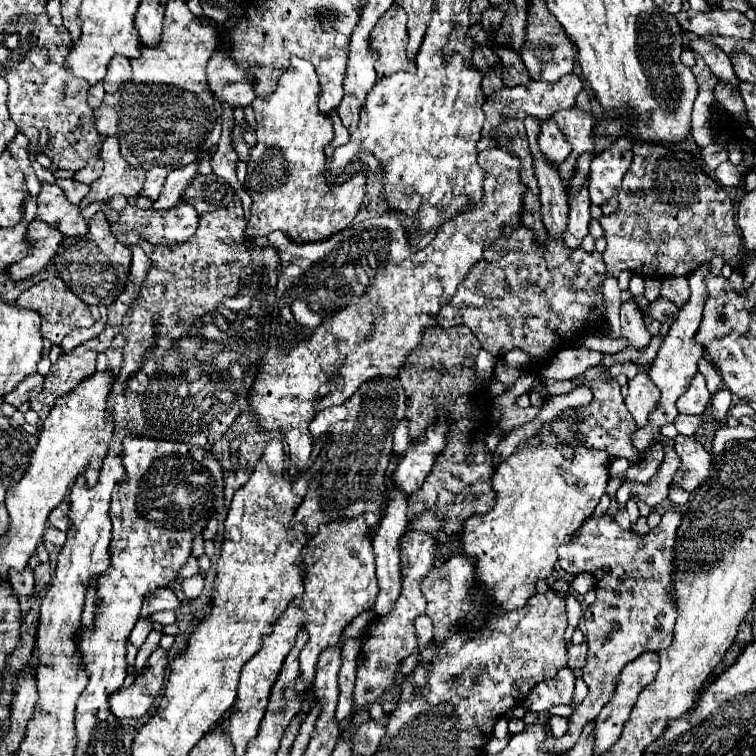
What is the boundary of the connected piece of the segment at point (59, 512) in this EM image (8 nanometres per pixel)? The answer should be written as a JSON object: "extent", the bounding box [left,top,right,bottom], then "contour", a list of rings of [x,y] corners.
{"extent":[48,502,70,532],"contour":[[[60,502],[48,516],[50,524],[62,532],[68,532],[70,528],[70,518],[68,518],[68,504],[66,502]]]}

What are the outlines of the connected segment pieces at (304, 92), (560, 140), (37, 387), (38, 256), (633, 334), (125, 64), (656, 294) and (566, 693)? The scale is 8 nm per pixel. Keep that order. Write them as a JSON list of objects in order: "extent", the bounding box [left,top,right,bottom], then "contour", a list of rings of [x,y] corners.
[{"extent":[244,58,366,244],"contour":[[[292,58],[290,68],[282,74],[276,92],[268,100],[256,98],[250,106],[254,110],[258,130],[256,138],[258,144],[250,152],[250,164],[248,164],[248,176],[244,182],[244,190],[252,198],[252,210],[250,210],[250,222],[246,228],[246,238],[256,238],[270,234],[274,230],[280,230],[286,238],[290,238],[296,244],[306,242],[320,242],[330,238],[332,234],[338,234],[340,230],[348,228],[354,220],[354,216],[360,210],[362,198],[364,198],[364,184],[366,174],[360,172],[352,178],[348,178],[344,184],[334,184],[328,168],[326,168],[326,156],[324,146],[334,138],[332,132],[332,120],[328,114],[320,114],[318,108],[318,80],[314,66],[302,58]]]},{"extent":[538,118,570,164],"contour":[[[554,118],[550,122],[544,122],[540,136],[538,136],[538,144],[540,144],[542,154],[546,154],[546,158],[550,158],[552,162],[558,162],[558,164],[562,160],[566,160],[566,156],[570,154],[570,144],[558,130]]]},{"extent":[4,374,44,408],"contour":[[[34,374],[34,376],[30,376],[30,378],[26,378],[14,392],[6,394],[6,396],[4,396],[4,402],[8,402],[8,404],[12,404],[12,406],[18,408],[20,404],[28,402],[32,396],[40,394],[40,392],[44,390],[42,384],[44,384],[44,376],[42,376],[42,374]]]},{"extent":[8,218,64,282],"contour":[[[34,218],[30,224],[30,242],[34,242],[34,250],[26,258],[22,258],[22,262],[10,266],[8,270],[10,278],[14,282],[20,282],[38,274],[42,268],[46,268],[50,258],[56,254],[62,240],[64,236],[56,228],[50,228],[48,224]]]},{"extent":[620,298,650,348],"contour":[[[634,298],[620,304],[620,320],[622,320],[622,336],[628,338],[630,346],[644,348],[650,342],[650,334],[644,324],[644,314],[636,306]]]},{"extent":[102,56,132,94],"contour":[[[114,56],[114,58],[110,60],[108,74],[106,74],[106,78],[102,80],[102,84],[104,84],[104,90],[106,90],[108,94],[112,94],[112,92],[118,90],[120,84],[128,82],[130,78],[132,78],[130,60],[124,58],[124,56]]]},{"extent":[644,278,661,302],"contour":[[[645,278],[645,291],[644,296],[650,302],[660,297],[661,279],[659,278]]]},{"extent":[524,668,574,712],"contour":[[[562,668],[554,678],[540,682],[524,700],[524,706],[532,712],[544,712],[558,704],[570,704],[574,698],[574,674],[570,668]]]}]

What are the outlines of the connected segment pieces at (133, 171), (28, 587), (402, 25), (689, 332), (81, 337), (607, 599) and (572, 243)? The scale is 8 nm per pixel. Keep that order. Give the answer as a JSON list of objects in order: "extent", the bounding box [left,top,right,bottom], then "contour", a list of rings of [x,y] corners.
[{"extent":[80,138,144,210],"contour":[[[106,138],[102,142],[100,158],[104,160],[102,176],[90,184],[90,194],[80,202],[80,210],[92,202],[106,202],[114,194],[132,198],[142,190],[144,170],[126,164],[118,148],[118,138]]]},{"extent":[10,566,34,596],"contour":[[[26,566],[22,572],[10,572],[10,584],[18,596],[32,596],[34,594],[34,572]]]},{"extent":[374,4,416,78],"contour":[[[392,4],[392,8],[382,16],[382,22],[374,26],[374,50],[378,50],[378,62],[376,62],[376,74],[378,78],[396,74],[400,70],[404,72],[416,72],[414,64],[406,60],[406,44],[408,44],[408,32],[406,32],[406,12],[402,6]]]},{"extent":[632,264,710,458],"contour":[[[704,264],[704,266],[696,268],[696,270],[688,276],[692,296],[690,296],[688,304],[680,310],[676,322],[670,326],[670,332],[668,332],[666,338],[662,340],[662,346],[660,346],[660,350],[658,350],[658,356],[656,356],[652,368],[650,368],[650,378],[652,378],[652,382],[654,382],[654,384],[658,386],[658,390],[660,390],[660,402],[658,402],[658,406],[654,408],[654,412],[650,412],[648,424],[646,424],[644,428],[638,428],[638,430],[634,432],[632,442],[634,442],[634,448],[638,450],[640,458],[642,458],[644,452],[650,448],[650,444],[652,444],[654,440],[658,440],[660,428],[666,426],[666,424],[670,424],[670,422],[674,422],[674,418],[678,416],[676,400],[688,390],[688,386],[690,386],[690,382],[692,382],[692,378],[694,378],[694,374],[698,372],[698,366],[696,366],[696,364],[698,364],[698,360],[702,358],[704,348],[694,342],[694,334],[696,334],[696,330],[698,330],[700,322],[702,322],[702,302],[706,300],[706,284],[704,284],[704,278],[706,278],[708,270],[710,270],[710,266]]]},{"extent":[62,320,106,352],"contour":[[[98,320],[92,328],[78,328],[78,330],[70,332],[70,334],[62,340],[62,350],[64,350],[64,352],[70,352],[70,350],[74,350],[78,344],[96,338],[96,336],[104,330],[104,326],[106,326],[104,320]]]},{"extent":[542,512,680,752],"contour":[[[666,512],[656,528],[640,536],[632,530],[622,530],[610,514],[588,518],[574,542],[558,548],[558,566],[570,576],[590,574],[596,580],[596,602],[584,610],[584,628],[588,658],[582,668],[582,680],[588,686],[588,696],[568,716],[568,732],[562,738],[546,738],[542,750],[566,752],[570,750],[582,728],[592,722],[602,706],[612,698],[622,668],[644,652],[660,652],[670,646],[674,636],[674,622],[678,618],[672,602],[672,552],[676,542],[676,528],[680,526],[680,512]]]},{"extent":[564,186,590,248],"contour":[[[586,186],[578,190],[574,198],[568,198],[570,214],[568,214],[568,228],[564,234],[568,248],[578,248],[582,238],[588,234],[588,222],[590,222],[590,196]]]}]

